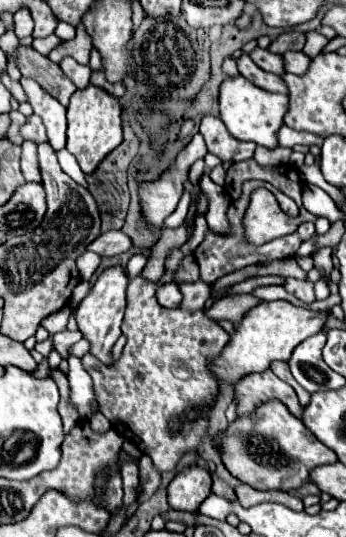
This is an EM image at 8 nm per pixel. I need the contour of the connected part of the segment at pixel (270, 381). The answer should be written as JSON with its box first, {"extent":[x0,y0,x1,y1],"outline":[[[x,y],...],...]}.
{"extent":[234,369,304,417],"outline":[[[270,369],[266,373],[254,373],[250,377],[244,377],[234,387],[234,397],[240,403],[238,415],[250,415],[256,409],[256,405],[268,399],[280,399],[282,403],[288,403],[288,411],[296,417],[300,417],[304,411],[298,403],[294,389],[288,383],[284,383],[282,379],[274,377]]]}

